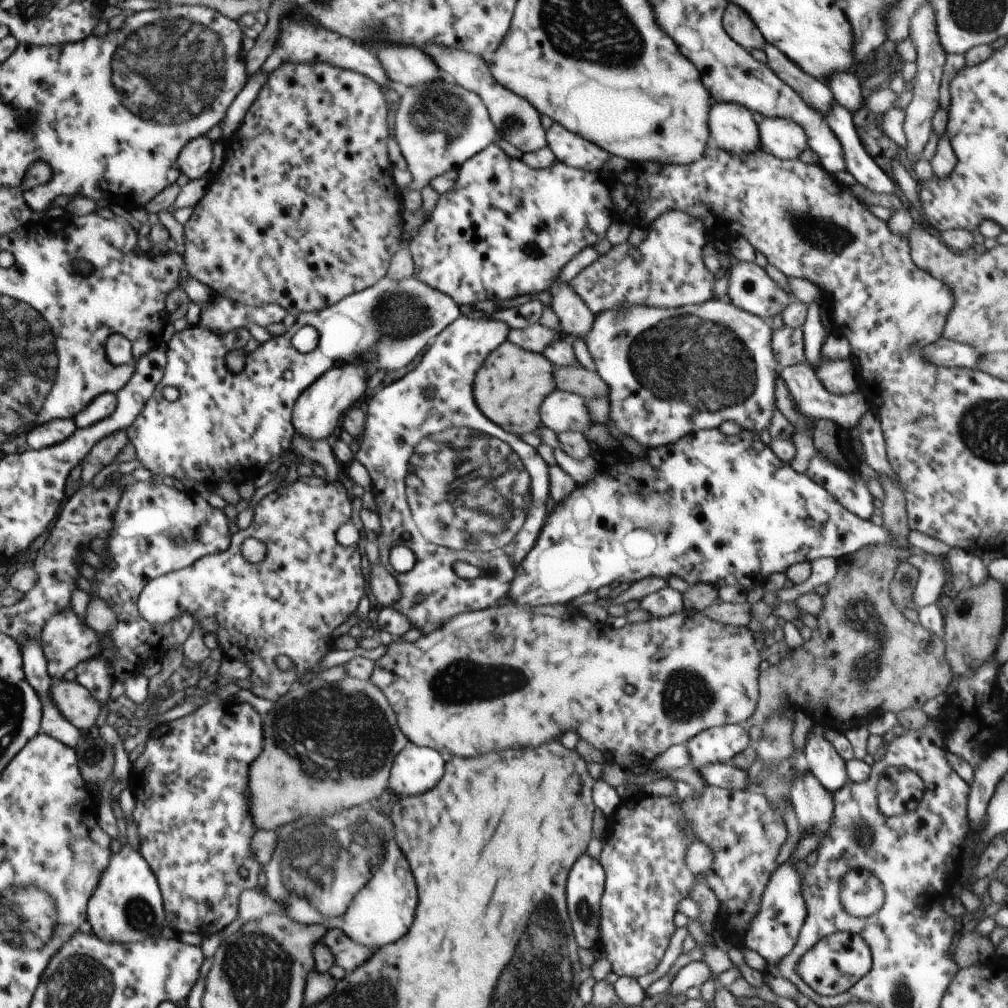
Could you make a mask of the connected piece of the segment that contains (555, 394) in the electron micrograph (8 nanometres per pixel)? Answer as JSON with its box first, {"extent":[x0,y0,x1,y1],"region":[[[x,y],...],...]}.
{"extent":[539,390,594,436],"region":[[[552,390],[539,409],[541,425],[552,430],[557,436],[561,433],[574,431],[584,435],[594,424],[588,416],[586,400],[578,394]]]}

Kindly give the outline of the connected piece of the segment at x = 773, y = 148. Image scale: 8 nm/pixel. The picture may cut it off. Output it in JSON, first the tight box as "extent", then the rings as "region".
{"extent":[758,116,808,160],"region":[[[781,116],[765,117],[758,124],[760,146],[781,160],[795,160],[808,148],[808,140],[800,124]]]}

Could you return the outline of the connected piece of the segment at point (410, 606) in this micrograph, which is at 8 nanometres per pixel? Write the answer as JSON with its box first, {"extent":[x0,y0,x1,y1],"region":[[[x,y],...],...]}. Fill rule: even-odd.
{"extent":[354,315,549,634],"region":[[[461,315],[452,322],[439,336],[431,343],[431,346],[423,353],[422,360],[414,370],[410,370],[404,378],[392,382],[388,388],[380,390],[372,402],[368,402],[368,413],[366,414],[366,424],[364,424],[364,432],[362,437],[357,439],[354,446],[355,459],[368,470],[370,480],[372,480],[372,493],[374,500],[378,506],[378,512],[382,530],[378,536],[378,547],[380,550],[380,563],[389,571],[393,567],[390,564],[389,554],[392,546],[408,546],[413,550],[416,565],[412,571],[406,573],[393,572],[395,580],[400,586],[400,600],[396,600],[395,608],[398,612],[402,612],[413,628],[418,629],[421,634],[428,634],[438,630],[442,624],[447,624],[454,618],[464,612],[473,612],[488,608],[497,607],[496,602],[507,597],[510,590],[510,582],[514,579],[517,567],[520,566],[522,560],[526,558],[528,552],[532,550],[540,530],[544,527],[548,516],[548,508],[546,507],[549,498],[549,466],[538,454],[537,450],[532,446],[523,442],[517,435],[512,435],[503,430],[500,426],[494,424],[484,418],[484,414],[478,410],[473,394],[474,378],[476,372],[480,368],[480,364],[484,364],[486,356],[500,347],[500,344],[507,342],[506,336],[510,332],[510,328],[502,322],[502,320],[474,320],[466,315]],[[456,562],[466,562],[480,569],[480,576],[472,580],[463,580],[455,576],[454,564]]]}

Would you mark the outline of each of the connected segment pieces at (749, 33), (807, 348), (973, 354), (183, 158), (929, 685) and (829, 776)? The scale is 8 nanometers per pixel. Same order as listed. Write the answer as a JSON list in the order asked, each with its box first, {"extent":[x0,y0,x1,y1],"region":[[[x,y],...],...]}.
[{"extent":[723,4,766,55],"region":[[[729,4],[723,15],[724,31],[744,50],[762,55],[766,40],[754,22],[736,4]]]},{"extent":[802,302,830,369],"region":[[[810,302],[807,308],[806,321],[802,326],[805,362],[815,369],[822,362],[822,346],[830,332],[821,324],[820,302]]]},{"extent":[924,337,982,369],"region":[[[941,337],[924,348],[924,358],[936,366],[977,369],[982,354],[972,346]]]},{"extent":[176,135,214,180],"region":[[[206,135],[188,142],[176,160],[181,174],[190,180],[202,179],[210,175],[214,143]]]},{"extent":[745,474,953,729],"region":[[[886,474],[881,475],[878,482],[885,494],[882,500],[883,526],[888,528],[892,540],[888,544],[874,545],[870,550],[861,549],[842,558],[846,564],[839,567],[836,577],[828,584],[828,593],[823,596],[822,612],[816,617],[818,626],[812,638],[804,642],[802,647],[792,649],[792,654],[788,654],[779,664],[761,672],[758,678],[758,705],[745,723],[747,728],[764,726],[766,718],[772,716],[784,700],[788,705],[798,704],[804,707],[808,704],[811,709],[824,710],[822,716],[834,720],[839,729],[859,728],[870,725],[874,718],[888,711],[898,713],[902,710],[922,709],[928,700],[948,689],[953,673],[946,660],[944,640],[924,629],[920,623],[908,621],[891,600],[890,582],[894,578],[894,572],[898,564],[911,558],[906,550],[909,546],[908,536],[912,531],[908,528],[906,500],[902,489],[894,484],[892,478],[888,478]]]},{"extent":[804,724,849,793],"region":[[[818,724],[808,730],[804,754],[809,771],[830,793],[840,791],[849,782],[846,761],[838,756],[834,746],[824,738],[824,728]]]}]

